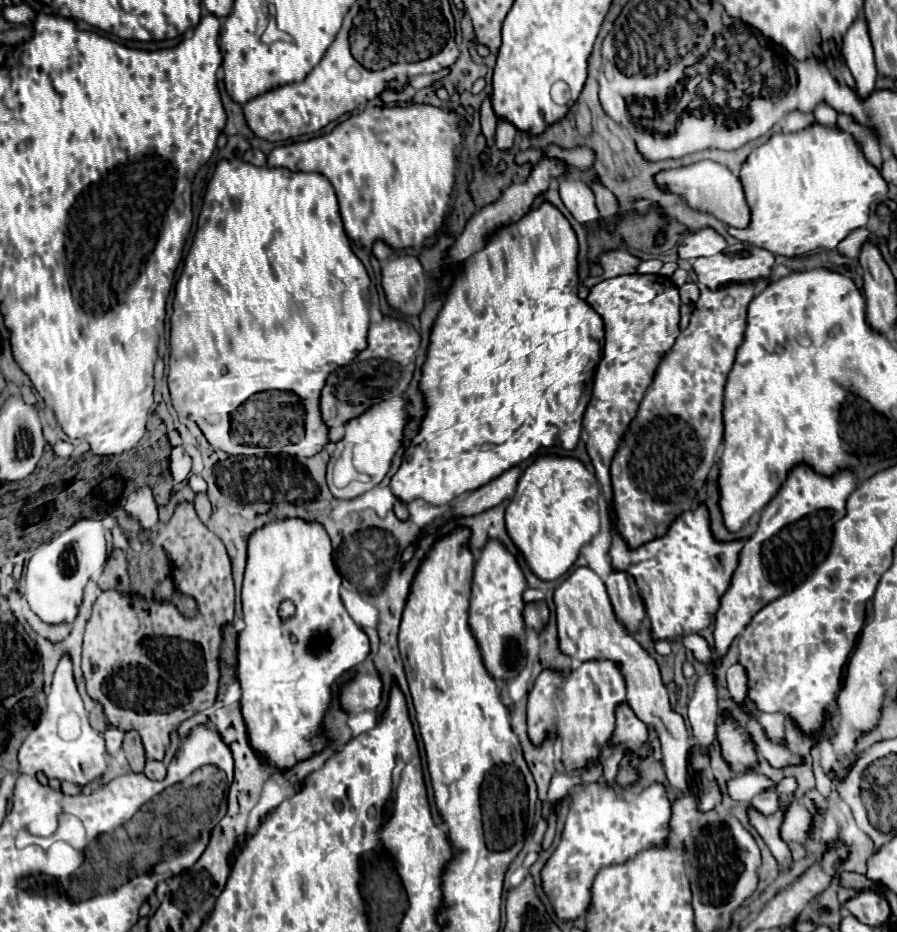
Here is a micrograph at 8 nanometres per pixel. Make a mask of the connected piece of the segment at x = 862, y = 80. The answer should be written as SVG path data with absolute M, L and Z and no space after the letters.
M862 17L844 35L842 57L854 75L858 95L862 99L868 99L872 95L872 91L876 89L878 75L876 75L876 67L874 67L874 53L872 53L872 43L868 37L868 27L864 25Z

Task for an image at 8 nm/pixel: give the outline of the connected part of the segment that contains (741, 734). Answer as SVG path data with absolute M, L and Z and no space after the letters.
M730 721L718 725L716 737L722 745L722 757L730 763L734 771L746 771L746 767L756 765L756 747L748 741L744 727L736 727Z

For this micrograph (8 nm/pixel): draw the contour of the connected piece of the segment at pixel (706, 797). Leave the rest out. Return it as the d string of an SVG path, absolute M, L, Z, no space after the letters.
M578 567L556 591L556 617L558 617L558 637L560 637L560 649L570 655L574 661L590 661L590 659L610 659L620 661L620 669L624 669L624 679L628 685L628 703L636 717L644 721L646 725L654 727L660 739L660 751L662 751L662 765L666 779L672 787L676 787L680 793L690 793L692 789L698 789L696 803L702 813L712 811L716 805L722 803L722 791L714 777L698 775L690 767L690 753L692 753L692 741L684 723L684 717L672 709L668 691L664 687L658 663L654 657L648 655L648 651L628 633L628 629L622 625L622 621L614 615L610 597L606 593L604 581L592 573L588 567Z

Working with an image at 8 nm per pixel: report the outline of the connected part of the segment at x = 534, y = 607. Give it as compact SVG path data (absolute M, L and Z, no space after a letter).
M536 601L536 603L528 603L526 605L526 609L524 609L526 627L542 631L546 627L548 619L550 619L550 611L548 611L546 601Z

